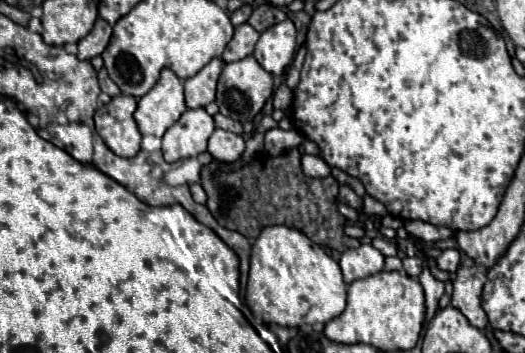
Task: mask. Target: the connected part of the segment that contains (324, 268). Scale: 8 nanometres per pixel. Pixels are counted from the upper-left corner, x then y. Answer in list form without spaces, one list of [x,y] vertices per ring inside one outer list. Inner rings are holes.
[[[273,225],[265,227],[251,247],[251,269],[249,269],[245,301],[253,311],[253,315],[261,317],[265,323],[277,323],[283,327],[299,327],[305,323],[313,325],[317,321],[327,323],[343,313],[347,303],[347,285],[343,281],[339,263],[333,257],[329,257],[317,243],[313,243],[297,229],[289,229],[285,225]]]

